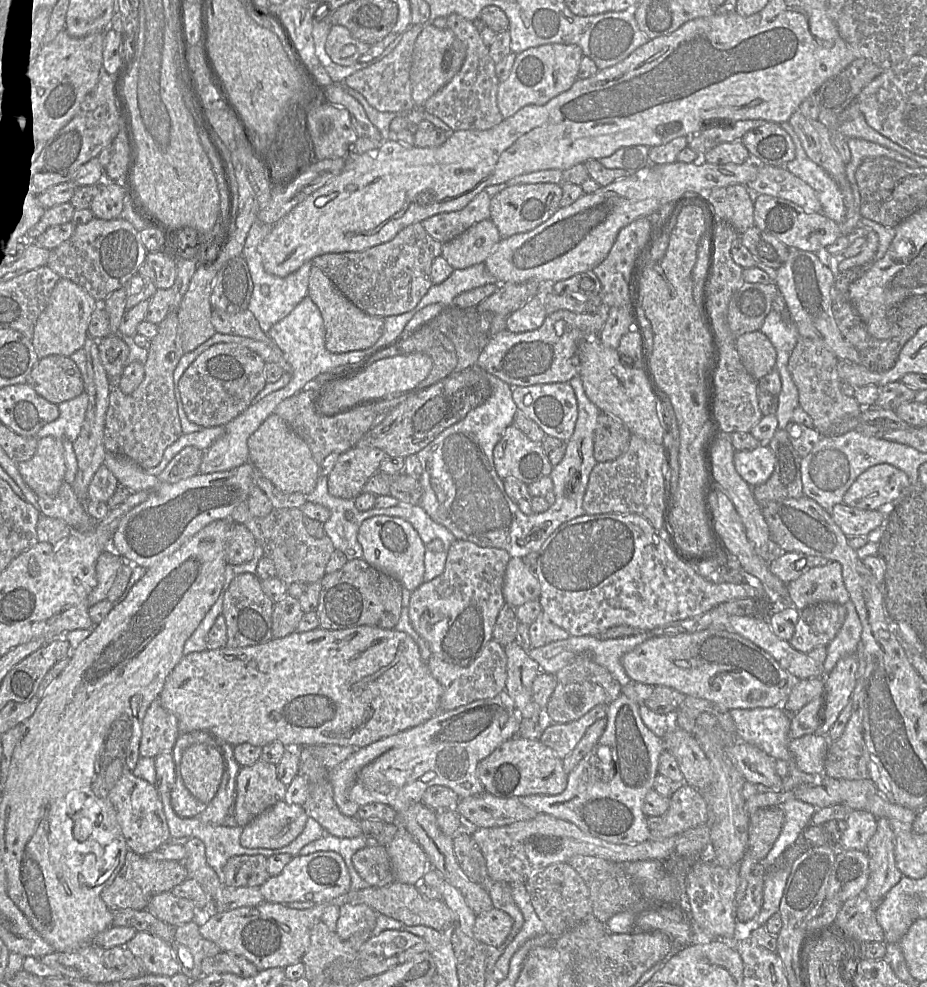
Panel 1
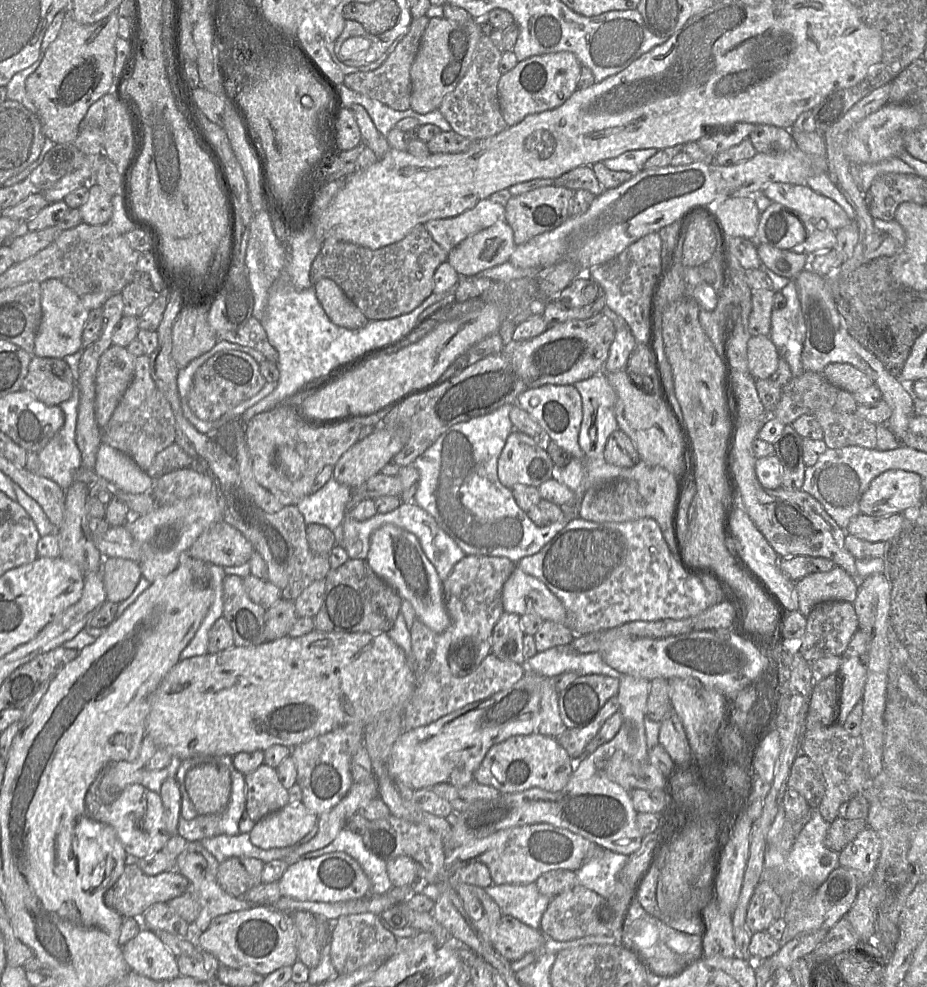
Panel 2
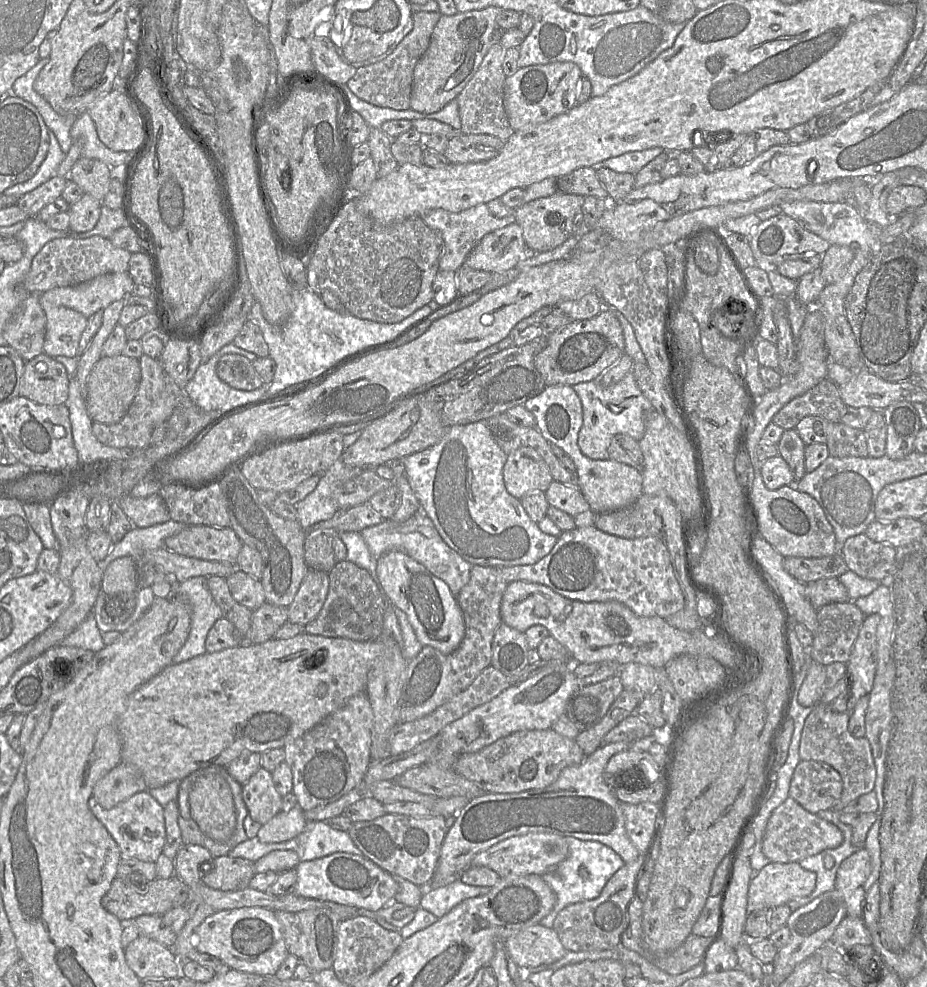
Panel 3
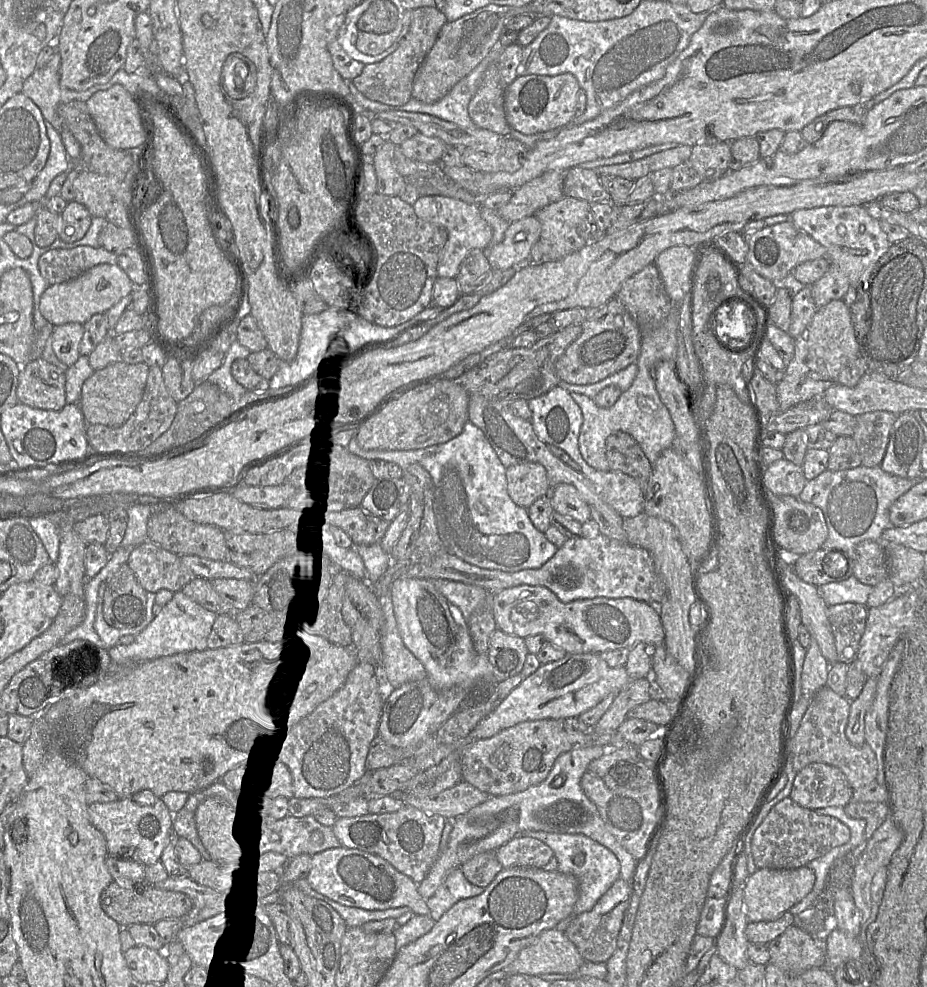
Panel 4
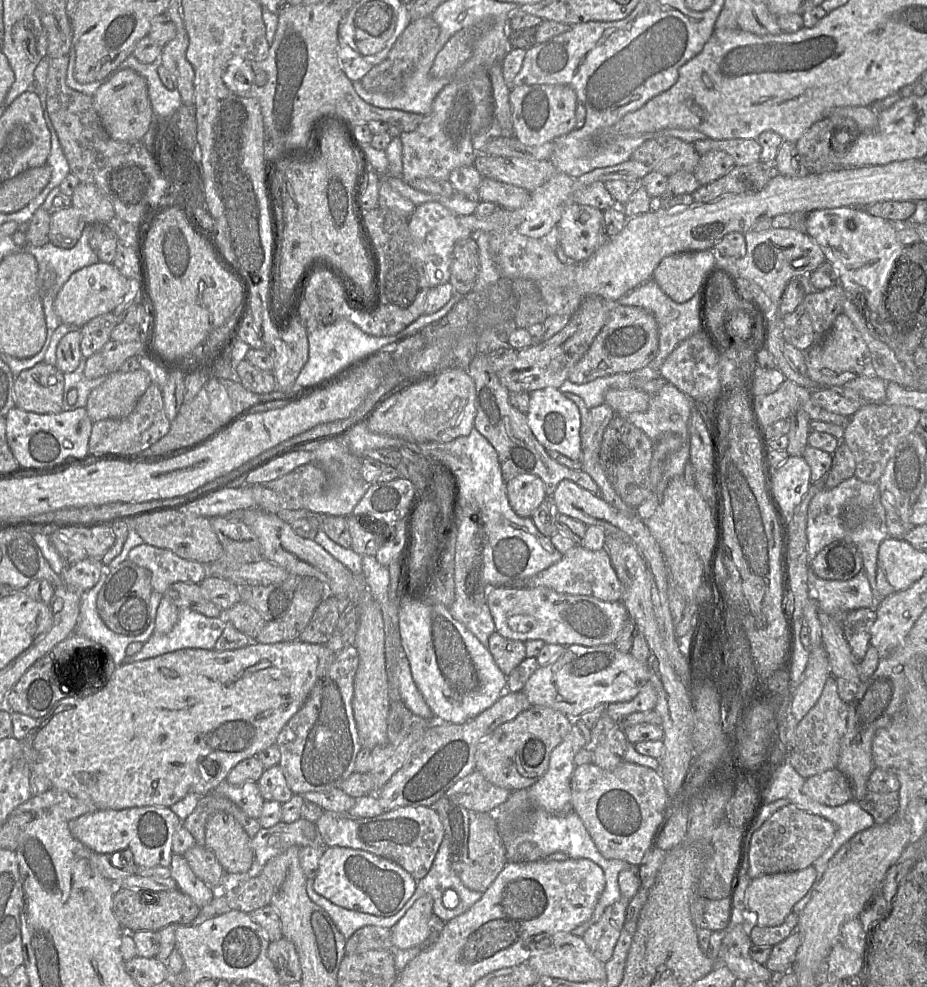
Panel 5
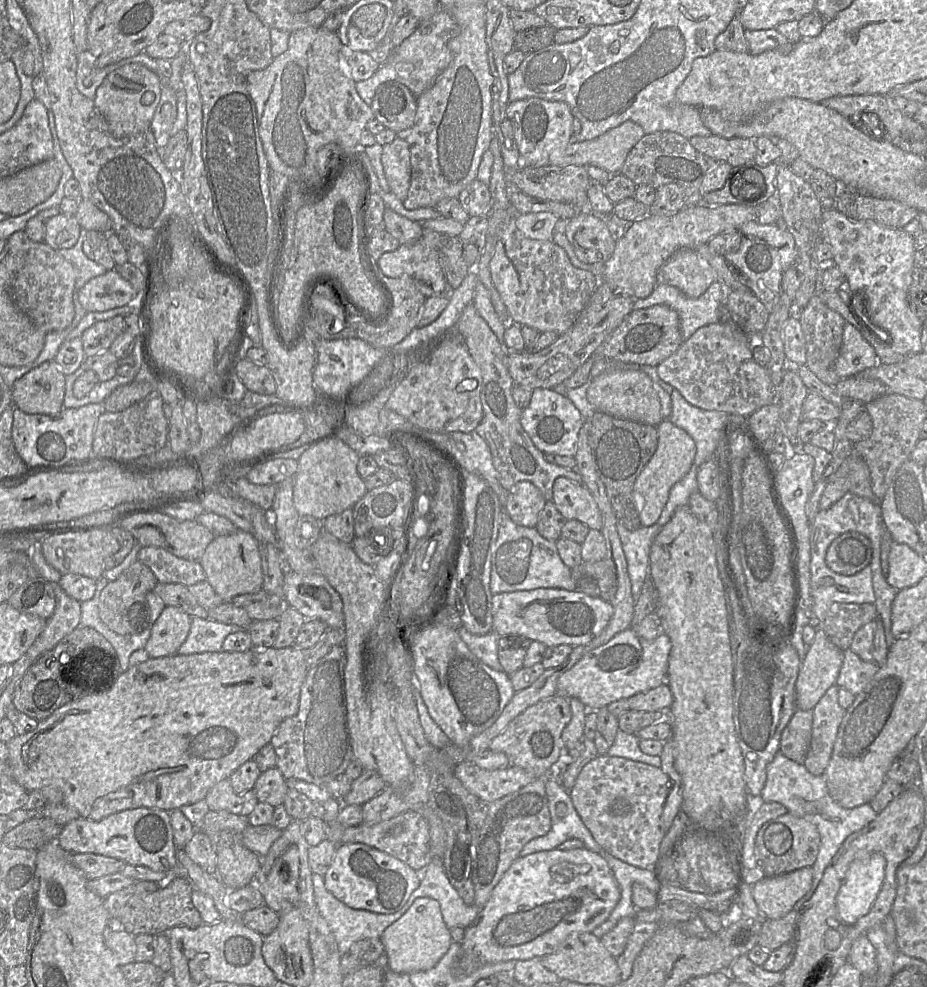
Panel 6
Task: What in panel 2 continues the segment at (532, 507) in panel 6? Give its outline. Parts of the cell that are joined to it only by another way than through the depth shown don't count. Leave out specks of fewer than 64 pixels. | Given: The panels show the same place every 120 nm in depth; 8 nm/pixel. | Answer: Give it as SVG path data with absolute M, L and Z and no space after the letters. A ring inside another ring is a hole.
M514 430L508 436L506 444L499 456L497 473L500 483L509 489L516 484L538 488L542 483L550 480L557 473L557 468L552 458L542 447L542 442Z

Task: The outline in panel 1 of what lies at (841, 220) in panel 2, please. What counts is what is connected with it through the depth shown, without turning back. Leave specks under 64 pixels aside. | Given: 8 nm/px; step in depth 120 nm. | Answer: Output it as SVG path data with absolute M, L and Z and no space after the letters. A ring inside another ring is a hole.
M761 165L757 177L747 185L759 194L789 200L808 212L821 212L816 191L782 166Z

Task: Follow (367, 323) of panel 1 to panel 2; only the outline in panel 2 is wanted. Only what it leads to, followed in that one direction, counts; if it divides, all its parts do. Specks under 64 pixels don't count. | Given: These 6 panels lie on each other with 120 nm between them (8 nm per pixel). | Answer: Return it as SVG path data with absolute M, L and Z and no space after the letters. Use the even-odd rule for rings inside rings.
M322 278L313 284L313 289L327 316L335 325L354 330L369 322L333 280Z

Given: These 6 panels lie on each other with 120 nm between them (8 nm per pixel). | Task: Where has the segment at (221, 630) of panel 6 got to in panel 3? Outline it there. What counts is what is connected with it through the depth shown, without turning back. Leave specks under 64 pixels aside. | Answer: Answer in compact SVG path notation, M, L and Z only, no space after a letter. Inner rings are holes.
M193 577L180 583L172 583L172 594L168 598L186 603L191 611L188 638L172 663L180 663L206 653L207 634L222 617L222 612L207 587L206 578Z

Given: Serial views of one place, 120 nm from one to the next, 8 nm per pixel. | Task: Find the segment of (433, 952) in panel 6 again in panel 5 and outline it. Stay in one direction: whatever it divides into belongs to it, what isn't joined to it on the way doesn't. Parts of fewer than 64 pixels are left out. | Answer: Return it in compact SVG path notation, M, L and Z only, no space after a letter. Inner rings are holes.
M424 895L416 900L406 914L391 927L393 947L409 949L429 942L429 919L433 913L433 898Z

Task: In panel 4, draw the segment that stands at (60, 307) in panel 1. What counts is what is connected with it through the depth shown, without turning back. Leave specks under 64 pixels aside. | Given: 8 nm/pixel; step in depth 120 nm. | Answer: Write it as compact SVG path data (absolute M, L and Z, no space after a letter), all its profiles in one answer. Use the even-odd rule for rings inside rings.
M77 322L58 325L53 328L51 334L53 352L68 367L73 365L80 356L79 345L83 333L83 324Z

